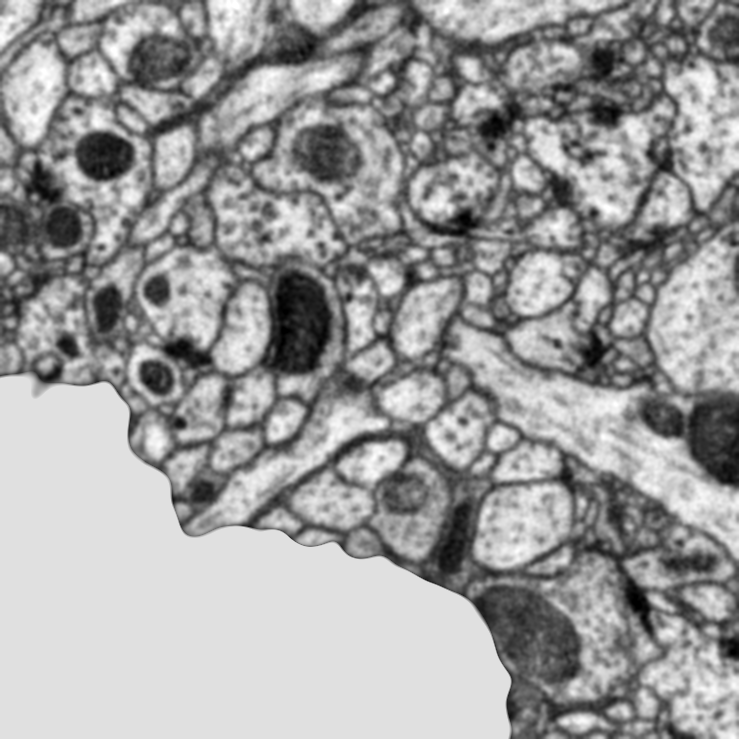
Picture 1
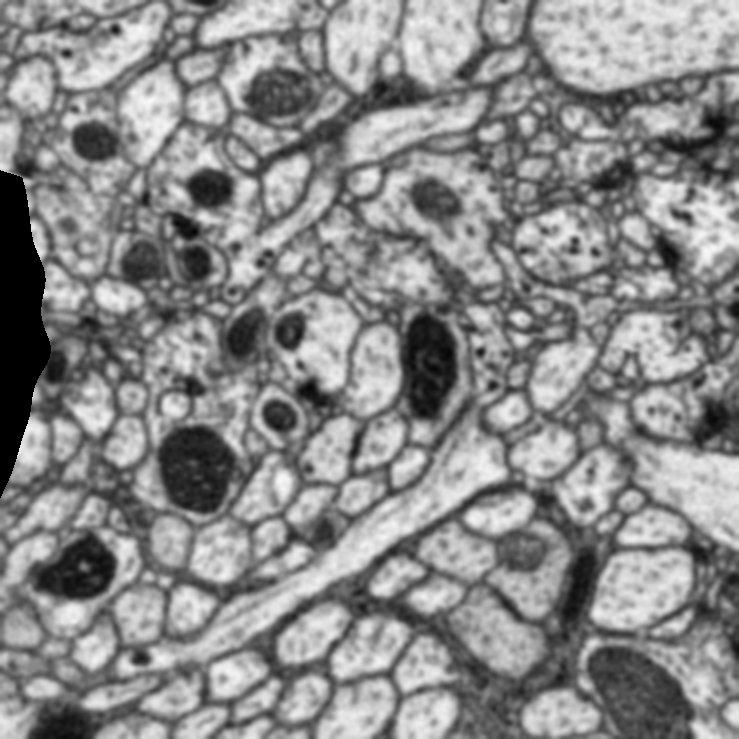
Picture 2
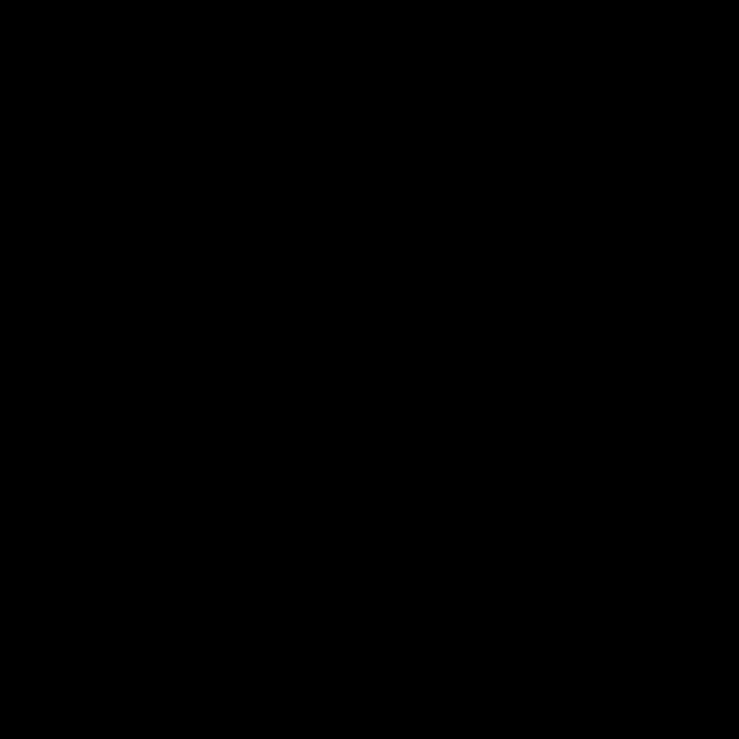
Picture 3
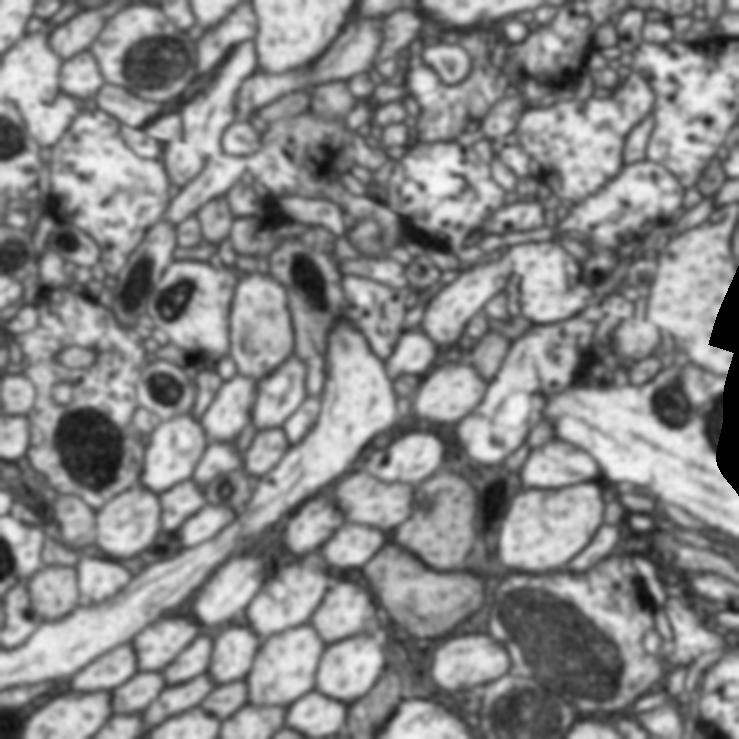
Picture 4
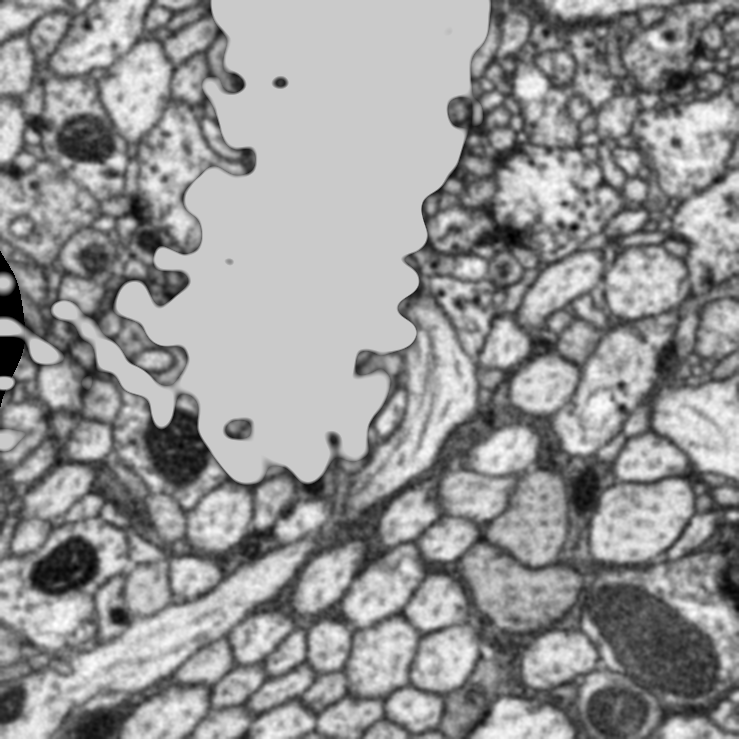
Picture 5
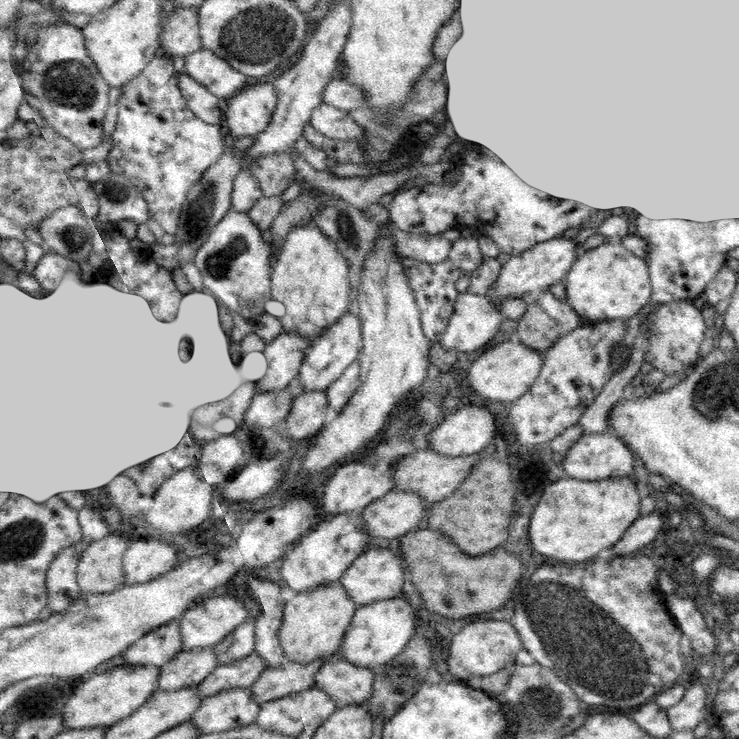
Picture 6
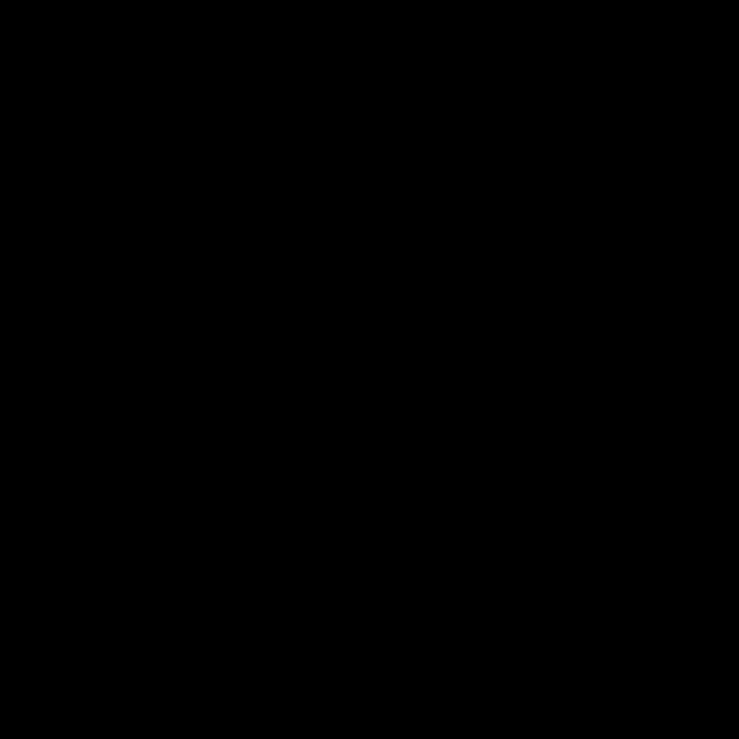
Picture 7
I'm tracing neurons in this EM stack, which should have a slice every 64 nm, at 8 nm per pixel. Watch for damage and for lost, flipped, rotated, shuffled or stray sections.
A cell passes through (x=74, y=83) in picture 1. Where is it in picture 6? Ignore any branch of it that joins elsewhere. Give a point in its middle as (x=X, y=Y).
(x=181, y=37)

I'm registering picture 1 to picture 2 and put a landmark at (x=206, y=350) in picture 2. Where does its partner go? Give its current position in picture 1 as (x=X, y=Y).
(x=75, y=312)

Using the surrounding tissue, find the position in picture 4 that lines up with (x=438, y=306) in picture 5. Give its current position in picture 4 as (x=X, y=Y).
(x=353, y=309)

